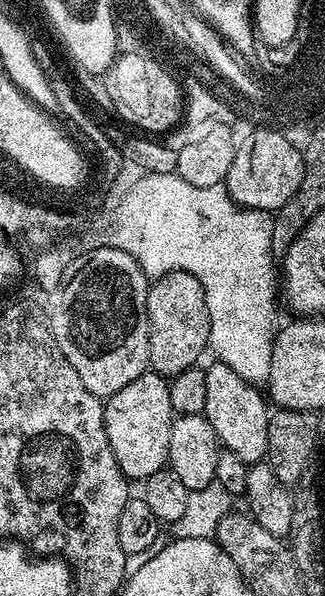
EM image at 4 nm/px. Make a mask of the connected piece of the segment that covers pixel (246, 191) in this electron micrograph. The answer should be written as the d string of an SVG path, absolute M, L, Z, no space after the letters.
M271 135L269 141L265 141L261 147L271 147L271 143L277 143L277 149L255 149L243 147L241 154L237 154L231 163L231 171L227 171L224 179L224 187L231 195L231 199L236 205L247 209L263 209L266 211L276 211L295 195L299 183L303 179L304 170L301 162L295 155L287 153L289 145L281 138Z

